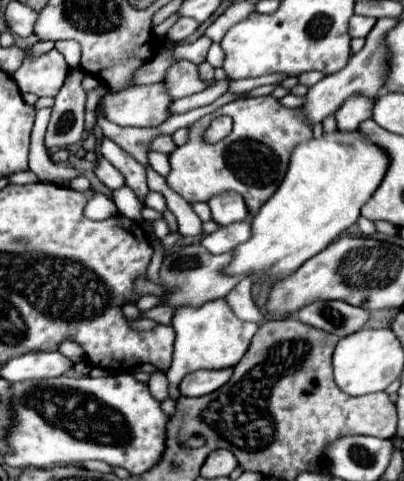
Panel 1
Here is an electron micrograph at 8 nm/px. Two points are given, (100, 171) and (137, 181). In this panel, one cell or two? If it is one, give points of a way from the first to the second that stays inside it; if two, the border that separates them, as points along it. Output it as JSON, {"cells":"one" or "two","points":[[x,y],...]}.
{"cells":"two","points":[[101,156],[103,156],[106,160],[109,160],[125,176],[126,184]]}

